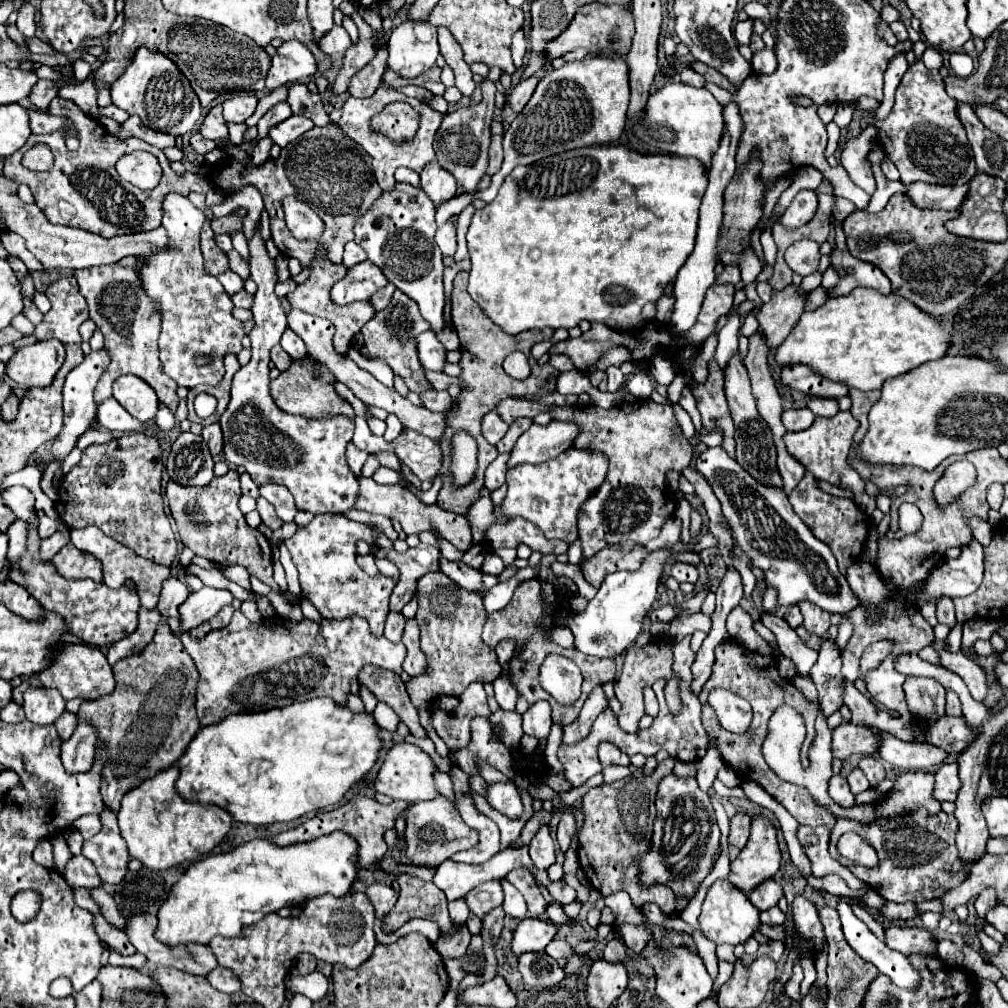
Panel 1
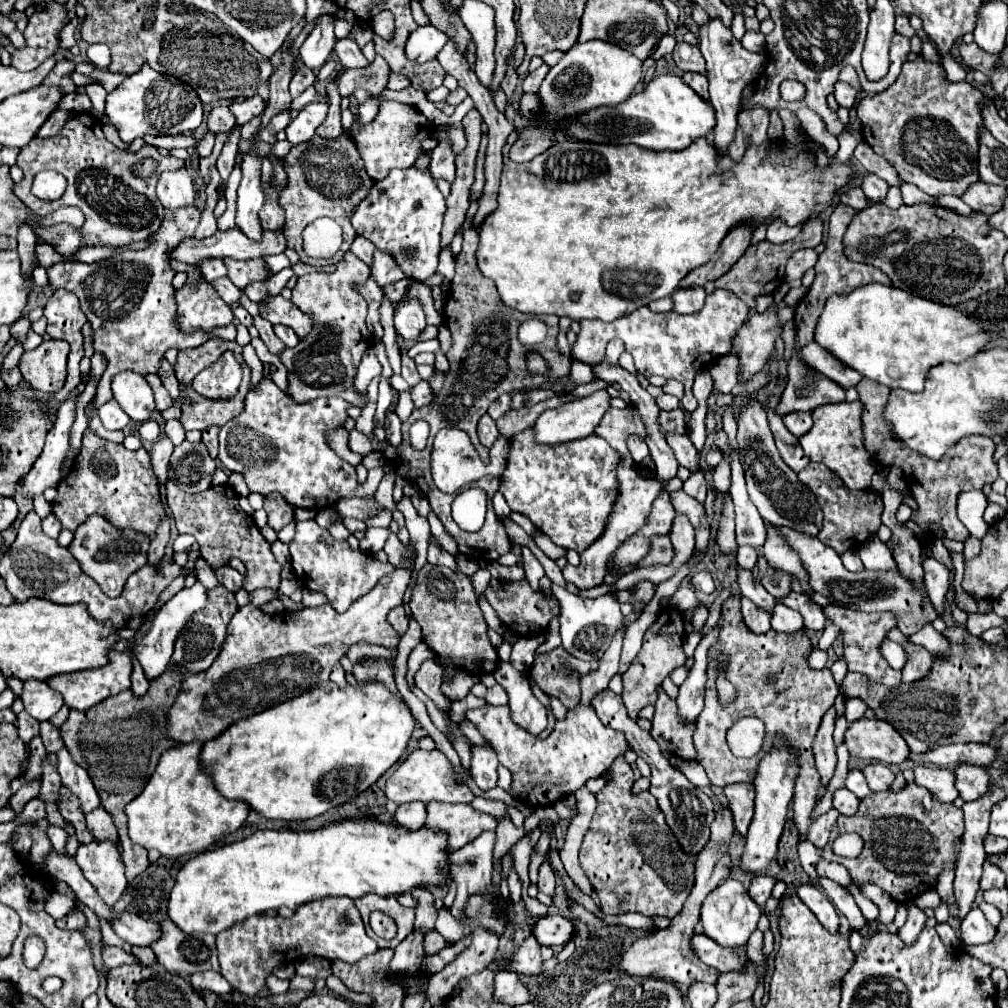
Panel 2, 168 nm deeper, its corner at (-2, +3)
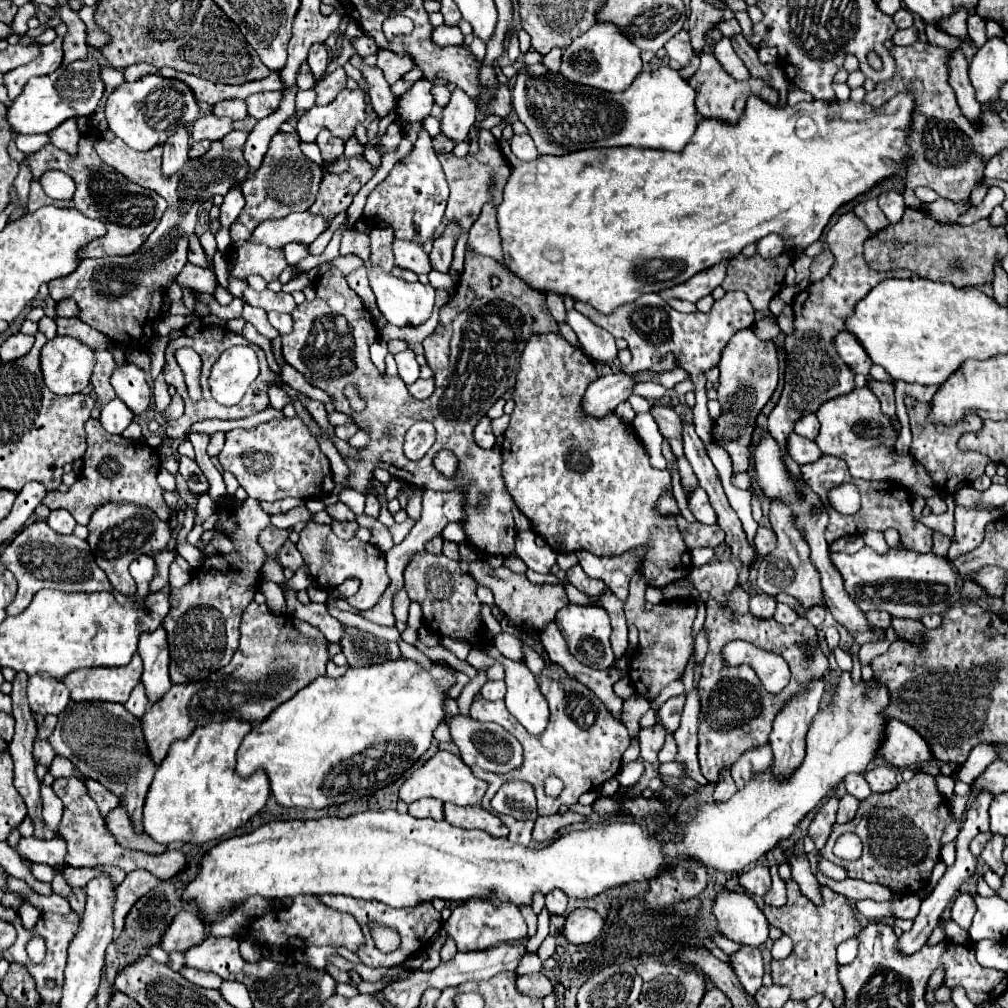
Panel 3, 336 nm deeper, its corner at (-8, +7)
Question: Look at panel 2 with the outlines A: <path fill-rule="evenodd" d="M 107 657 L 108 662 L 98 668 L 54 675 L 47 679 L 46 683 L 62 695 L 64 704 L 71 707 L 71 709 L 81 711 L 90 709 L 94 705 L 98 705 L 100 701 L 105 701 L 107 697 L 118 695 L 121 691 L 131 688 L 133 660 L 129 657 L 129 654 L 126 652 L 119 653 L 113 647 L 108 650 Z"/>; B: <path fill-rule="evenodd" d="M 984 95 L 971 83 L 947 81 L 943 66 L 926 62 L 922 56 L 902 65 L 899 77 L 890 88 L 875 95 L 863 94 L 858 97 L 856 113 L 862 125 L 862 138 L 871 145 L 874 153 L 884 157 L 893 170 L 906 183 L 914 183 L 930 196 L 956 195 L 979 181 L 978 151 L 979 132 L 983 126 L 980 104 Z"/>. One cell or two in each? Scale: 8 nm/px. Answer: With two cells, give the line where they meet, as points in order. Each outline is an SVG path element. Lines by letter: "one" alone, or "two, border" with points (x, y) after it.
A: one
B: one

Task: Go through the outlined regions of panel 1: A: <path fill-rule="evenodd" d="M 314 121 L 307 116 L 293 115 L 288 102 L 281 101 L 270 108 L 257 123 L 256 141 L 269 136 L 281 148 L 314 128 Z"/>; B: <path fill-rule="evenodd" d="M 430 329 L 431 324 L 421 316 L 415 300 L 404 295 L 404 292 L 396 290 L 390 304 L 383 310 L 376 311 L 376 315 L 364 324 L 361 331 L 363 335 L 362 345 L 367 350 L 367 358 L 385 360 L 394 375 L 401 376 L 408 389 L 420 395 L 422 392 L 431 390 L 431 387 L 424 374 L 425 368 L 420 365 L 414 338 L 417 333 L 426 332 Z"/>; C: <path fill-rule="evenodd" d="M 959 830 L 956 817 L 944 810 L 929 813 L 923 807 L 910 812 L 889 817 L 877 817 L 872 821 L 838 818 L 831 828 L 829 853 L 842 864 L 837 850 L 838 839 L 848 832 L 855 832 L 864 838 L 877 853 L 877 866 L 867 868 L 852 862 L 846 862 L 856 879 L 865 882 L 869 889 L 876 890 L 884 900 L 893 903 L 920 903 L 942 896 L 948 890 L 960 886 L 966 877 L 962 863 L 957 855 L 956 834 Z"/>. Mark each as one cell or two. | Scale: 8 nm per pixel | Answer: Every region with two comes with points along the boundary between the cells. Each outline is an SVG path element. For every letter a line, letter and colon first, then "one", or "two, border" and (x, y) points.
A: two, border (292, 115), (276, 124), (269, 131), (268, 135)
B: one
C: one

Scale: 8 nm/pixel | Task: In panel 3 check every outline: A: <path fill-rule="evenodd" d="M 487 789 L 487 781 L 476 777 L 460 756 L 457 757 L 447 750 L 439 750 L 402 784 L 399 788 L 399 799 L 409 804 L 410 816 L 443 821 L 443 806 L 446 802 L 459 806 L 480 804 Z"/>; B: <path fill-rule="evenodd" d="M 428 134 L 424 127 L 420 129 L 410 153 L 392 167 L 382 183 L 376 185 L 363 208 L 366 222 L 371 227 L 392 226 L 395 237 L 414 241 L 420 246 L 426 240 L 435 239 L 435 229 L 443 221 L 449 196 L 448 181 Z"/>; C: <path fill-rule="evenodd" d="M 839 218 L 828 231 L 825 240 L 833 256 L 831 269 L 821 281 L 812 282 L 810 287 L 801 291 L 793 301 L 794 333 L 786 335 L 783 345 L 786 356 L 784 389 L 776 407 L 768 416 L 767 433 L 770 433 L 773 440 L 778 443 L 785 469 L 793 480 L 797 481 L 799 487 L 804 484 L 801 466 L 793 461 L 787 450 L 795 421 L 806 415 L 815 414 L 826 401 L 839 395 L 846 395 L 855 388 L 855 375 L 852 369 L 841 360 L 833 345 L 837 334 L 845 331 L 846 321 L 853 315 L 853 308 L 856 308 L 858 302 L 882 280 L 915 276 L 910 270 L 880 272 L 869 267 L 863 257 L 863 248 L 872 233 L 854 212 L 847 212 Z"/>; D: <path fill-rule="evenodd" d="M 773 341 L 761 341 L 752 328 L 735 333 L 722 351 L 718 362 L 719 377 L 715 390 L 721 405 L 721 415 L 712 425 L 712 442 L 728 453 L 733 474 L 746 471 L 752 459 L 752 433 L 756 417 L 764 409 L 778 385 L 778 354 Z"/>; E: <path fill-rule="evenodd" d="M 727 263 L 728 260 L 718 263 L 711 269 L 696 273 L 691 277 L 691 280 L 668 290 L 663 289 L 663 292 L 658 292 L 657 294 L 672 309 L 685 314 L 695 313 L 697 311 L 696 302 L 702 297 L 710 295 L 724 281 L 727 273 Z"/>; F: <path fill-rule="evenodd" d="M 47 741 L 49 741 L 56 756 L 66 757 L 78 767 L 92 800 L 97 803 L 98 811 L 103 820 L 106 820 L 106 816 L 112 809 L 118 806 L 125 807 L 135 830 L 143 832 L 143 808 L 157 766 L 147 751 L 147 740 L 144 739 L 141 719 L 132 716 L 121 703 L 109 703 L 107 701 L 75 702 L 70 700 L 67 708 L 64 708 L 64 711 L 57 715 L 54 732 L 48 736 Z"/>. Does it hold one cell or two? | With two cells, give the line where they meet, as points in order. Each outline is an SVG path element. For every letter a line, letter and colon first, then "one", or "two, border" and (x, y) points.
A: two, border (444, 803), (436, 798), (423, 797), (409, 804)
B: one
C: one
D: one
E: two, border (666, 301), (672, 298), (682, 298), (694, 304)
F: two, border (84, 778), (88, 777), (97, 780), (117, 793), (120, 796), (121, 805)

